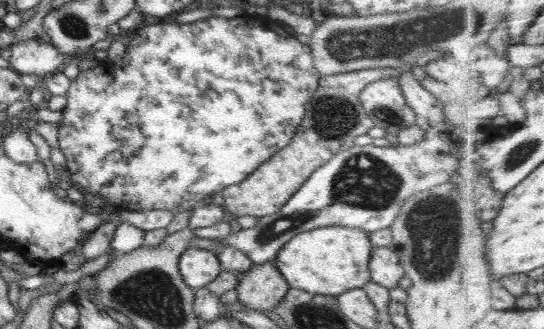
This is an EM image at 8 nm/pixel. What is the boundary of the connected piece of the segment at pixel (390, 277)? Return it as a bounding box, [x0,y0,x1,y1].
[369,247,405,288]

